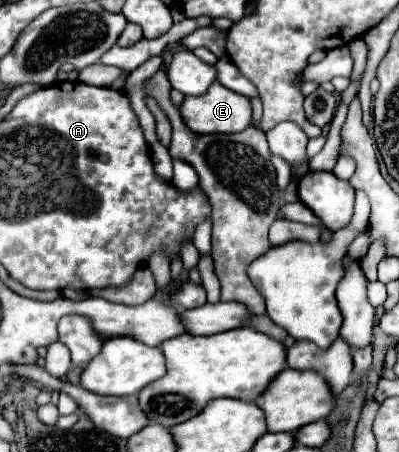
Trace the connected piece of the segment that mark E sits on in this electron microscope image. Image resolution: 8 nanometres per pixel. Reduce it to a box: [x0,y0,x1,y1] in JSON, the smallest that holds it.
[181,83,251,133]

